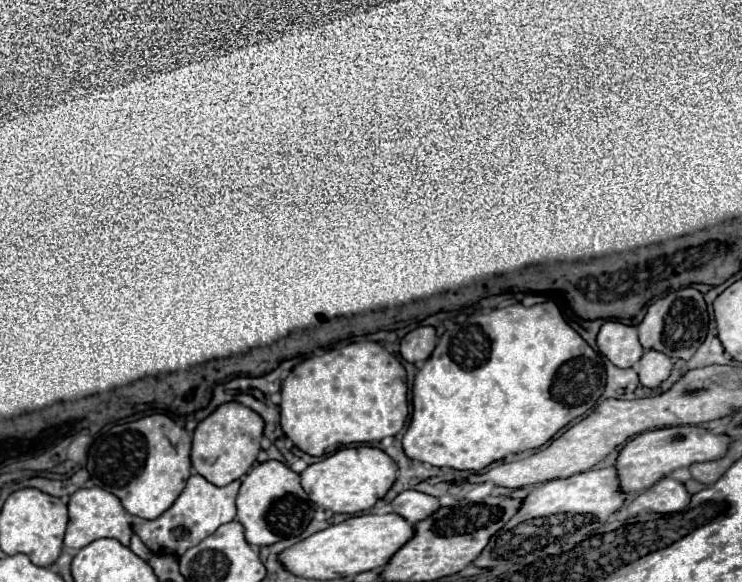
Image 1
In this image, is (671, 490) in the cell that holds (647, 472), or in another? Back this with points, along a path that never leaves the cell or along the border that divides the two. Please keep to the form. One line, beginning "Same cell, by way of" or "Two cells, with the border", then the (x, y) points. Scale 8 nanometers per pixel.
Two cells, with the border (629, 499), (640, 495), (662, 478), (673, 476)

